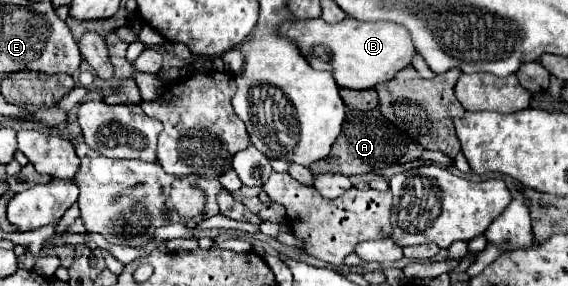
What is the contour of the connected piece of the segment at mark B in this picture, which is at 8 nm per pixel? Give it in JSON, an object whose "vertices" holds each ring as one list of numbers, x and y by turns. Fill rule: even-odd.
{"vertices":[[347,17,335,25,325,23,323,19,307,19,281,27,281,33,293,39,305,59,319,69,333,73,339,87,347,89,371,89,377,83,385,83,397,75,397,71,411,65,417,49,405,27,389,21,365,23,353,17]]}

